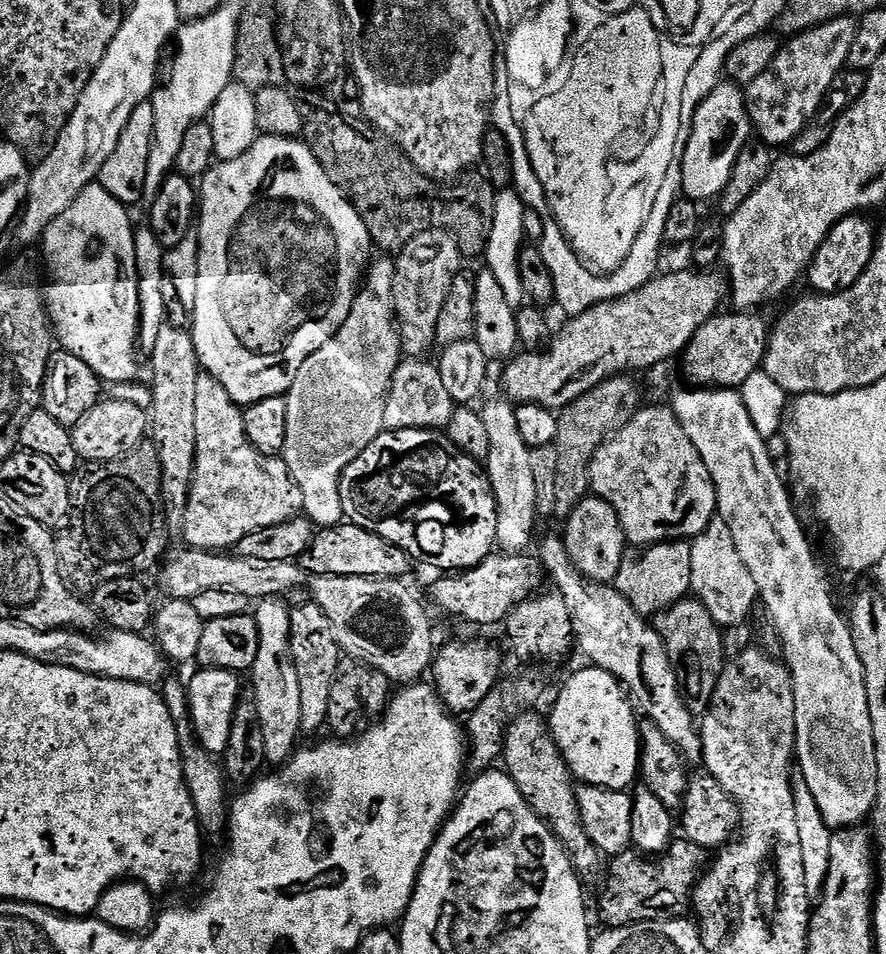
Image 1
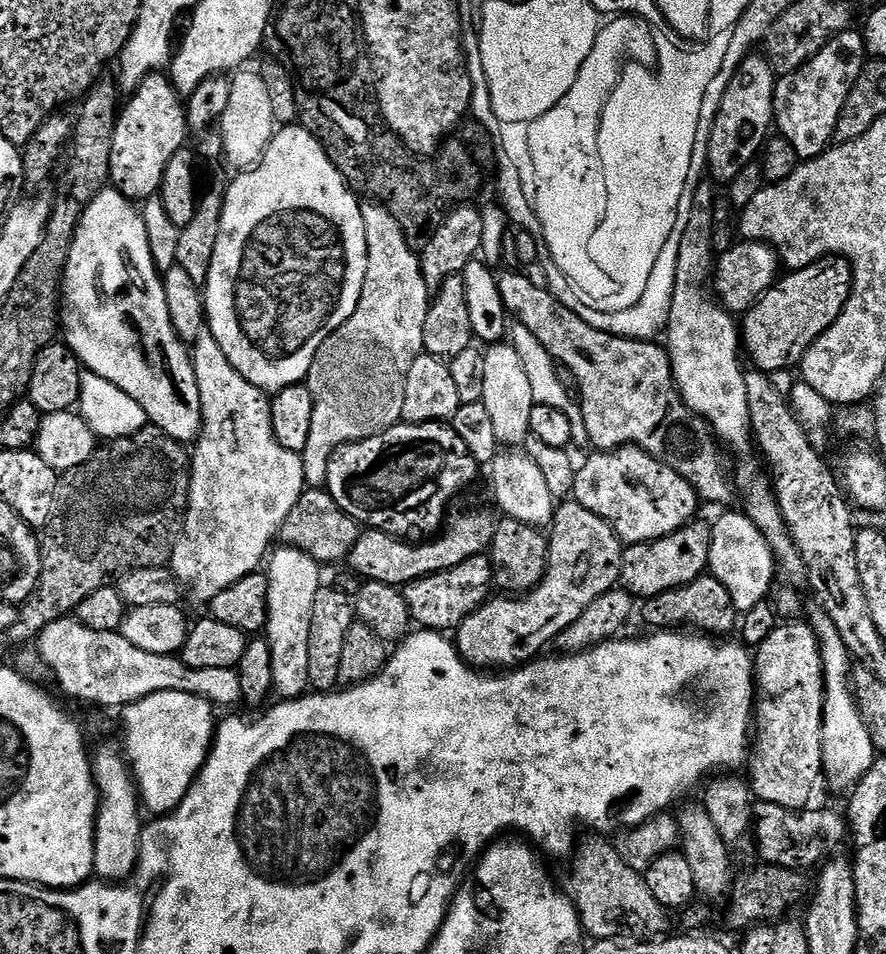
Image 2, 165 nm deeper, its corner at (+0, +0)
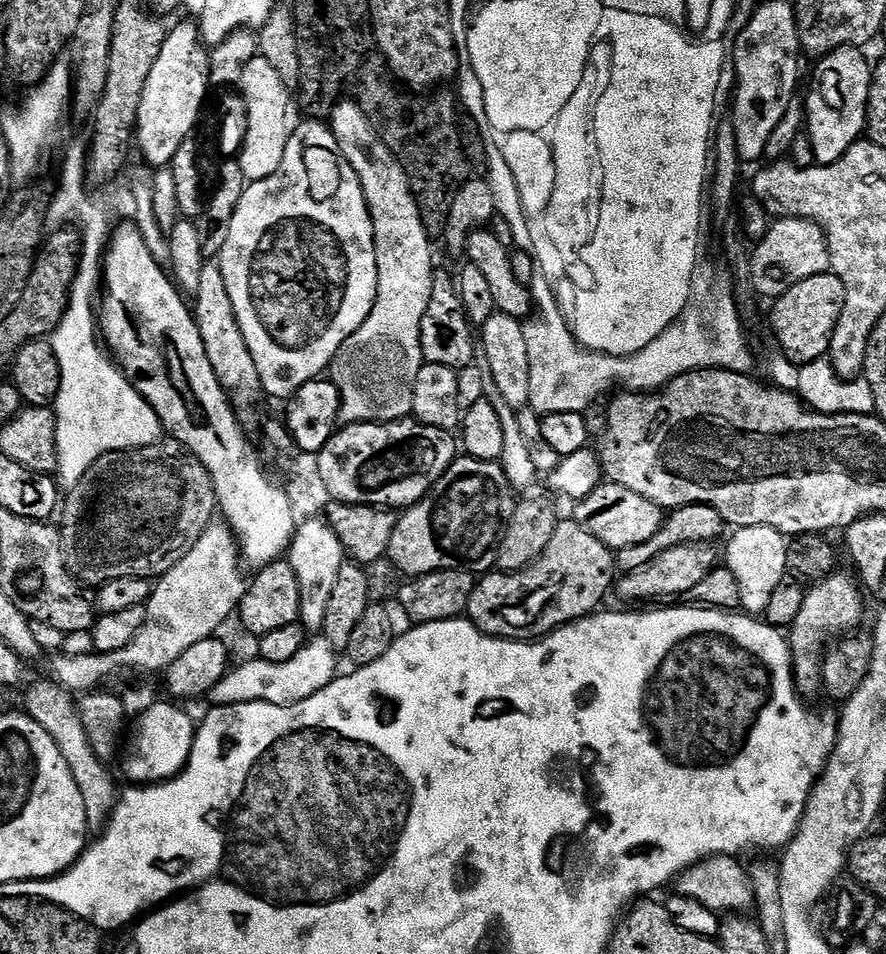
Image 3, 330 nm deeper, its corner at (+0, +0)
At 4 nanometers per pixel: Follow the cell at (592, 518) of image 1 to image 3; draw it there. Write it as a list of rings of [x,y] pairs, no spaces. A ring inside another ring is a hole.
[[[575,518],[561,519],[546,550],[533,564],[528,565],[527,568],[519,568],[517,572],[492,570],[489,576],[481,575],[477,579],[474,590],[470,594],[466,616],[488,636],[501,638],[508,638],[513,634],[520,638],[546,636],[555,628],[571,624],[574,620],[581,620],[584,616],[593,615],[603,605],[600,603],[603,602],[604,595],[613,587],[612,571],[617,571],[617,568],[613,549],[601,542],[588,528],[584,527],[581,521]]]

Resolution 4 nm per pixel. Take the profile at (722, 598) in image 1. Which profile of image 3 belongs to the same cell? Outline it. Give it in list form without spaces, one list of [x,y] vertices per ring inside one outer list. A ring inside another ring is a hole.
[[[762,526],[737,527],[728,540],[728,560],[726,566],[738,578],[738,594],[740,595],[740,608],[748,614],[762,614],[770,602],[778,582],[782,582],[789,571],[787,564],[787,548],[789,537],[777,528]]]

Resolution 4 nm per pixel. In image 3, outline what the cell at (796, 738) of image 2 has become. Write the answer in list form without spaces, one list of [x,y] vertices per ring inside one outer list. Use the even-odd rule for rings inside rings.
[[[829,574],[829,575],[825,576],[819,582],[813,583],[811,585],[811,586],[813,586],[813,588],[809,587],[807,589],[807,591],[805,591],[804,601],[802,602],[802,608],[800,610],[798,610],[798,618],[796,619],[796,623],[791,625],[790,631],[787,633],[787,636],[786,636],[786,639],[788,642],[788,649],[789,649],[789,651],[792,652],[792,676],[796,680],[796,690],[797,690],[797,692],[800,693],[801,697],[804,697],[804,698],[809,698],[808,696],[814,695],[816,691],[818,693],[821,691],[822,677],[824,674],[824,662],[823,662],[823,659],[821,659],[821,656],[826,648],[826,645],[824,645],[824,643],[826,643],[827,640],[831,638],[831,636],[837,635],[836,637],[839,637],[841,634],[844,634],[844,633],[839,634],[839,632],[844,632],[847,630],[847,628],[854,627],[855,624],[859,622],[860,618],[864,614],[863,610],[864,610],[865,597],[862,595],[861,589],[858,587],[857,581],[855,579],[853,579],[853,577],[852,577],[852,580],[853,580],[852,581],[851,578],[848,576],[836,576],[836,575],[837,574]]]

